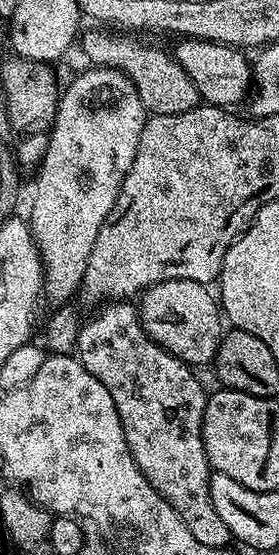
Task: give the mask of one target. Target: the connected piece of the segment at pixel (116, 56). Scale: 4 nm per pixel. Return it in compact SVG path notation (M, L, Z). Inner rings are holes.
M108 30L83 31L80 36L80 48L90 59L95 68L114 68L122 72L136 86L136 94L140 94L140 102L147 113L156 116L184 114L188 110L199 107L200 97L196 90L196 82L184 74L184 66L180 66L169 51L161 52L150 44L141 44L141 39L129 38L124 34L113 34Z

